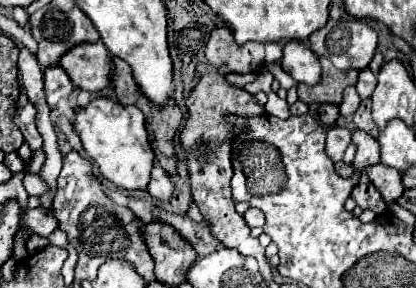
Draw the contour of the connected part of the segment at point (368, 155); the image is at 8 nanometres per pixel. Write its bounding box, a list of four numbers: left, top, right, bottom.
[352,130,380,172]

